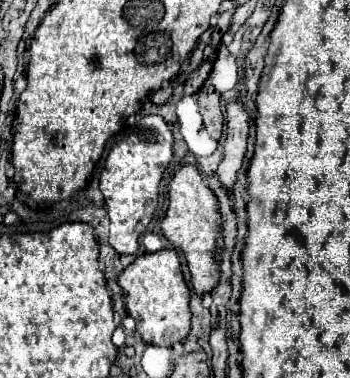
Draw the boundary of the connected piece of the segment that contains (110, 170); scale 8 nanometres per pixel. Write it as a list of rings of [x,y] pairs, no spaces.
[[[144,116],[138,130],[126,140],[118,142],[106,156],[104,170],[100,172],[100,192],[106,200],[110,218],[110,246],[118,254],[134,254],[138,250],[140,230],[152,220],[158,204],[158,184],[166,166],[172,160],[172,130],[160,116]]]

